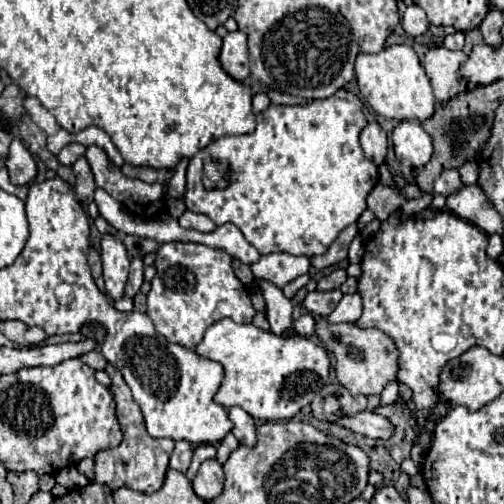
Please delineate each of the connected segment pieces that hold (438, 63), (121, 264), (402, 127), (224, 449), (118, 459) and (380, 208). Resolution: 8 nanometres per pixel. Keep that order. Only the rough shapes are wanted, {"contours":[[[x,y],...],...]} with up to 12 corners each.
{"contours":[[[444,46],[424,56],[434,96],[450,100],[464,88],[458,68],[464,52]],[[114,234],[100,240],[108,294],[118,300],[130,272],[124,242]],[[400,122],[392,132],[396,160],[420,170],[432,140],[420,122]],[[228,432],[218,446],[220,464],[228,460],[240,442]],[[120,370],[112,378],[118,448],[94,456],[94,480],[156,492],[174,442],[152,438]],[[376,184],[366,204],[380,222],[406,200],[394,188]]]}

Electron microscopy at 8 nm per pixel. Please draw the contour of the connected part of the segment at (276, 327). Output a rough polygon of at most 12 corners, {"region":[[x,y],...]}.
{"region":[[258,280],[266,318],[276,336],[294,336],[292,302]]}

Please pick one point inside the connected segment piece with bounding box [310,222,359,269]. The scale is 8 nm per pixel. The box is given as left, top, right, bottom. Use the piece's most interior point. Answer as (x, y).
(338, 251)

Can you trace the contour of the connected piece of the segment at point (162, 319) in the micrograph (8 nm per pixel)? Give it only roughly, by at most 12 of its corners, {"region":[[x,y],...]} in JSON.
{"region":[[164,242],[146,314],[174,344],[196,348],[222,318],[250,324],[234,258]]}

